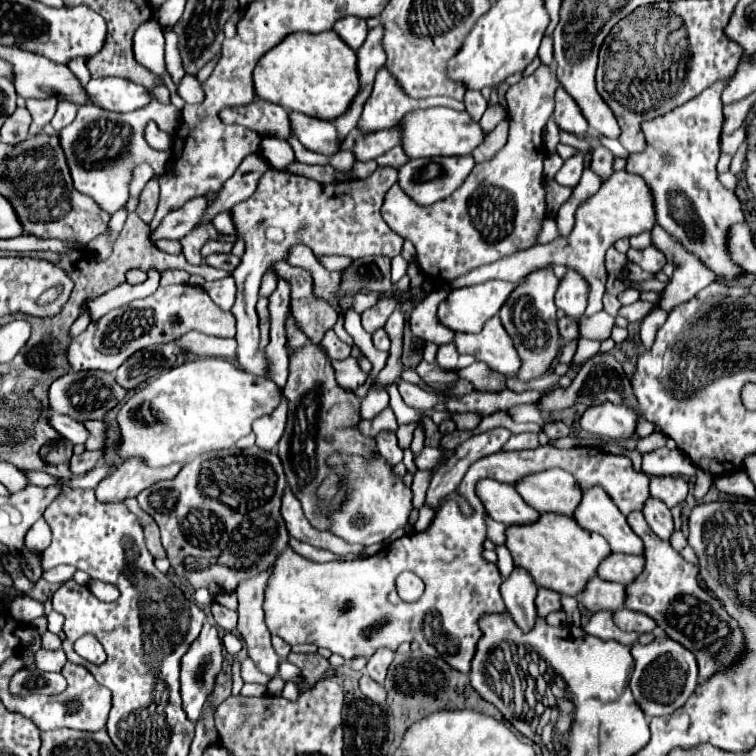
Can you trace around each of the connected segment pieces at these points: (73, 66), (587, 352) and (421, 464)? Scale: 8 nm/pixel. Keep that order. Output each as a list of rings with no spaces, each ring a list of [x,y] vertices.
[[[72,60],[72,62],[68,64],[68,68],[80,78],[82,86],[90,80],[90,74],[88,74],[88,68],[86,68],[86,60]]]
[[[582,338],[578,339],[578,347],[570,364],[571,368],[582,365],[588,358],[596,355],[599,351],[601,342],[597,340]]]
[[[424,446],[424,448],[420,450],[420,454],[414,458],[414,462],[416,462],[416,466],[418,466],[420,470],[432,470],[432,468],[440,462],[440,458],[442,458],[442,452],[440,452],[438,448],[428,448],[428,446]]]

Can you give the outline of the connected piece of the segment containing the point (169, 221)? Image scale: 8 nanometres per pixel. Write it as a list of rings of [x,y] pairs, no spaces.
[[[202,196],[202,198],[194,198],[190,202],[186,202],[182,208],[170,212],[164,216],[164,220],[158,224],[158,228],[154,228],[150,232],[150,242],[156,244],[156,240],[160,238],[184,238],[190,230],[196,228],[196,224],[200,222],[200,216],[202,212],[206,210],[208,206],[208,200]]]

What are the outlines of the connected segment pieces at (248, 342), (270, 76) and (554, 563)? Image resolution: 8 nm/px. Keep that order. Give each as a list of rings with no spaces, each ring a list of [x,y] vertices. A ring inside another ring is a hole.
[[[378,166],[368,178],[362,180],[336,180],[332,184],[320,184],[306,176],[296,176],[288,172],[266,170],[258,188],[250,200],[236,204],[230,212],[234,216],[236,230],[240,238],[244,238],[246,252],[232,272],[238,284],[236,304],[232,314],[238,322],[238,362],[244,370],[256,376],[268,376],[268,360],[264,350],[260,348],[260,330],[258,330],[258,288],[266,270],[280,260],[286,260],[290,248],[296,244],[308,246],[316,256],[320,254],[338,254],[348,258],[362,256],[388,256],[394,258],[402,252],[404,238],[398,236],[384,222],[380,208],[384,204],[386,192],[396,184],[398,170],[392,166]],[[268,228],[280,228],[284,232],[284,240],[274,244],[266,238]]]
[[[334,30],[320,34],[290,34],[258,62],[254,70],[256,96],[292,112],[318,116],[322,120],[336,120],[350,108],[354,96],[360,92],[356,60],[356,52],[342,42]]]
[[[542,514],[538,524],[528,524],[526,528],[508,528],[506,536],[506,546],[514,558],[514,564],[526,568],[536,586],[576,598],[582,594],[588,580],[596,576],[600,562],[612,552],[600,534],[582,528],[572,516],[562,514]]]

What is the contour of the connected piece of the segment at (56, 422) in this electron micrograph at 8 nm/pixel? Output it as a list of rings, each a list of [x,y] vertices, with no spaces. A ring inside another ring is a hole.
[[[50,412],[48,414],[48,420],[50,420],[50,426],[66,440],[70,440],[72,444],[84,444],[86,438],[88,438],[88,432],[86,428],[72,420],[70,416],[64,416],[64,414],[56,414],[56,412]]]

